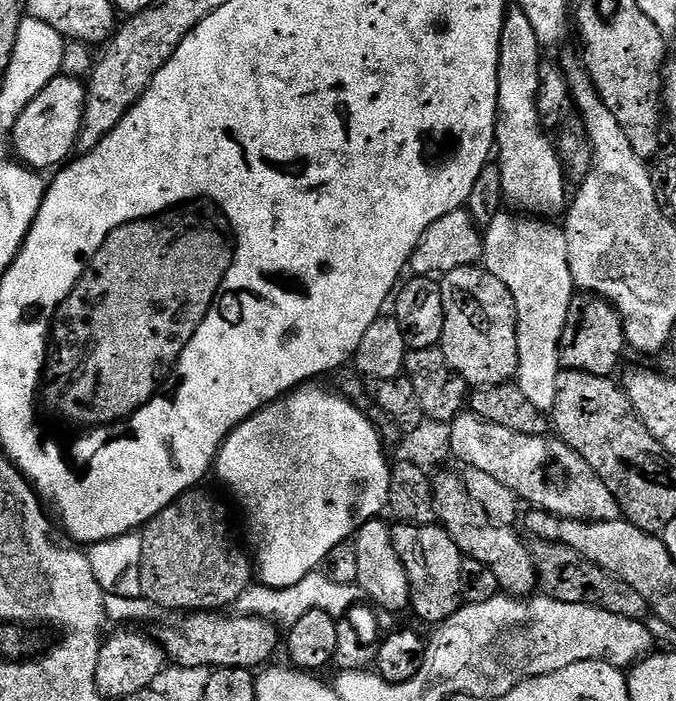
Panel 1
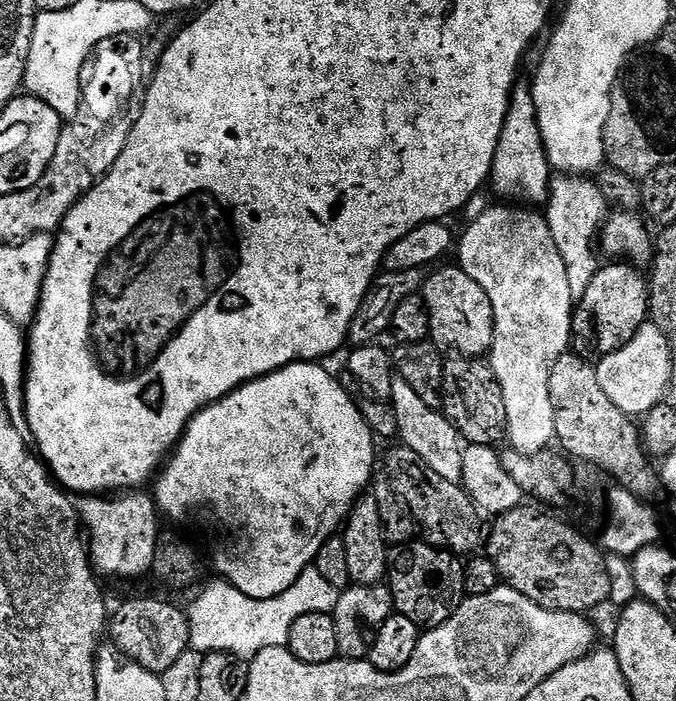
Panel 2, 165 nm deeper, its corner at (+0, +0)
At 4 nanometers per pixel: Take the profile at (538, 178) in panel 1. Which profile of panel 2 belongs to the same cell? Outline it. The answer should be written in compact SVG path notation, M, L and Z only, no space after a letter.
M517 83L512 89L502 134L498 138L498 150L492 163L490 188L504 199L501 201L511 202L516 206L544 206L549 201L553 179L554 172L548 163L548 155L544 152L544 143L540 137L531 83Z

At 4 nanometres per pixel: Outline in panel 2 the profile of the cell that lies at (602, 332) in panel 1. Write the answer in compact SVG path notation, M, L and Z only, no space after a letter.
M608 262L608 265L605 263L598 268L590 281L590 286L586 288L582 298L574 304L570 348L575 355L589 362L598 362L606 354L614 354L614 350L626 346L626 342L630 342L630 338L638 334L638 330L650 316L650 284L645 273L643 276L640 272L643 271L639 267L627 262Z

